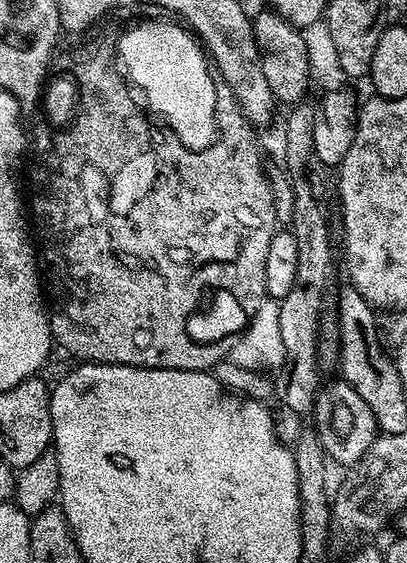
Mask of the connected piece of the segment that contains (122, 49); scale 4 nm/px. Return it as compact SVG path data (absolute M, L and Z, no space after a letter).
M169 20L130 24L116 44L117 58L127 80L140 89L149 109L165 119L169 130L187 148L201 151L215 142L218 133L215 111L220 93L209 60L196 58L197 38L179 22Z

